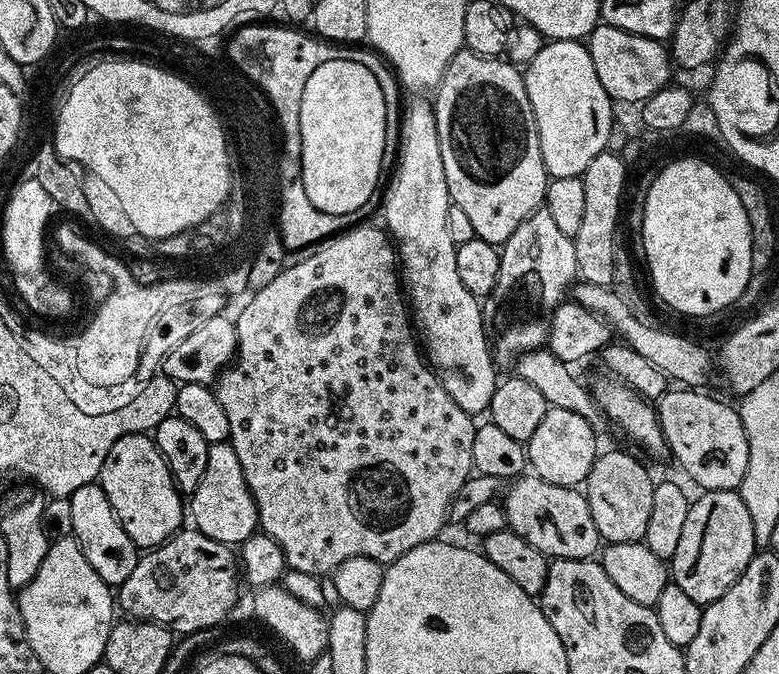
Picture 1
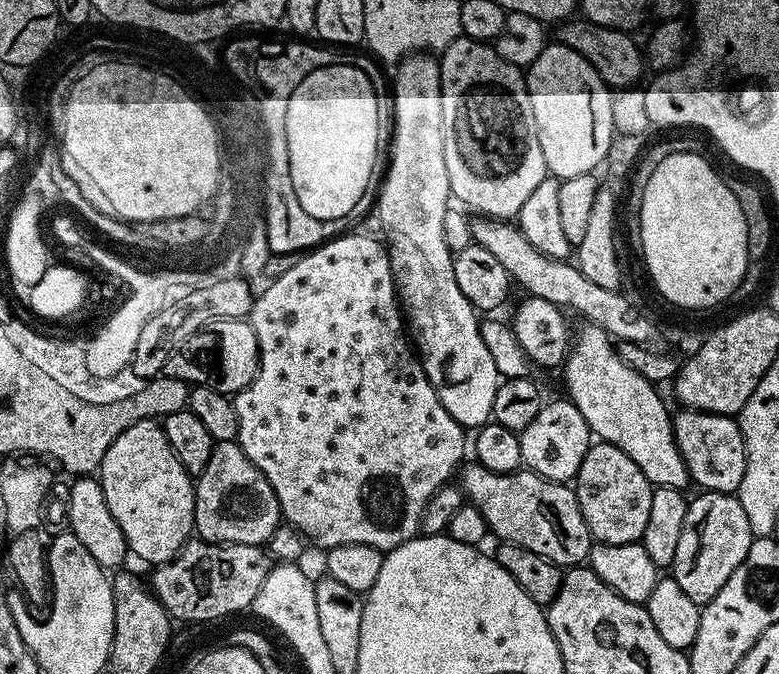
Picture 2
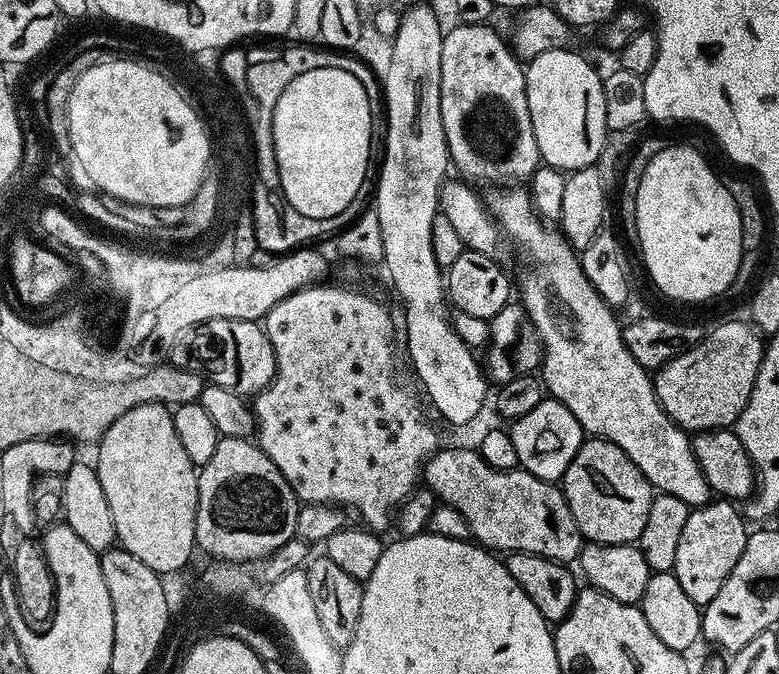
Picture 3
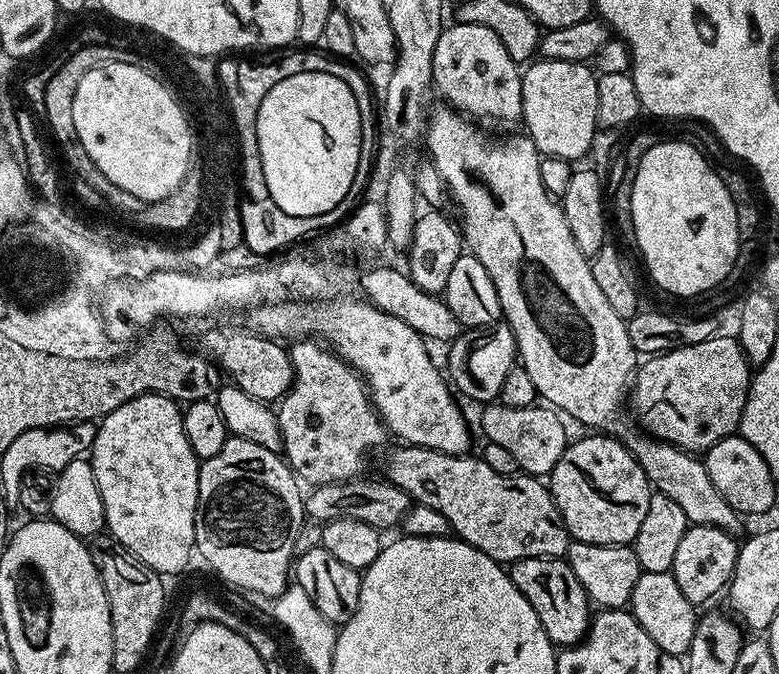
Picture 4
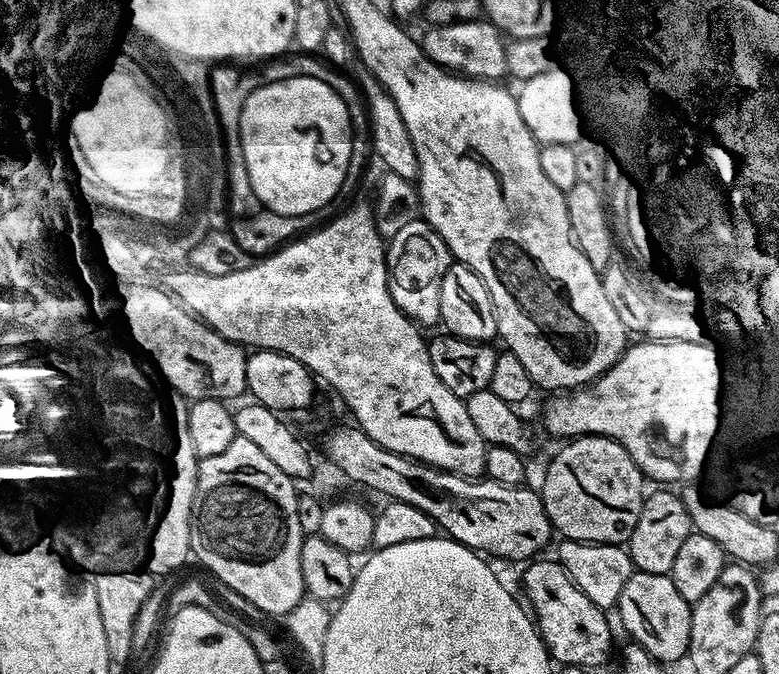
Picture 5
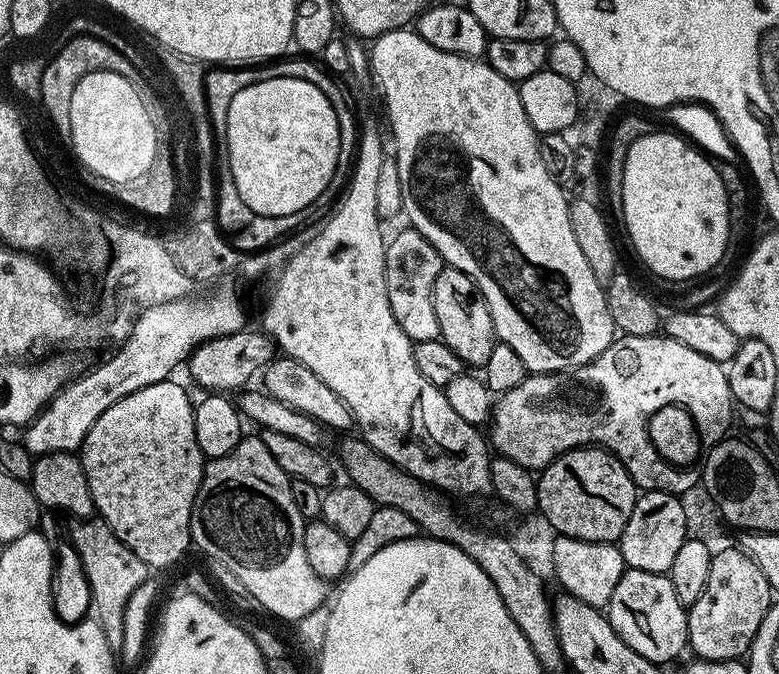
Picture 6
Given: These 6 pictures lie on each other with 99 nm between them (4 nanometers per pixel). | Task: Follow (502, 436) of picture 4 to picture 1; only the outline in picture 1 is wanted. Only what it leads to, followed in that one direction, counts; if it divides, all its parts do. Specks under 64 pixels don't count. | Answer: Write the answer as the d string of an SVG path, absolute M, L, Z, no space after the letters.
M549 407L542 423L526 442L526 458L535 475L554 485L577 487L581 485L593 468L598 455L596 430L580 414L561 407Z

